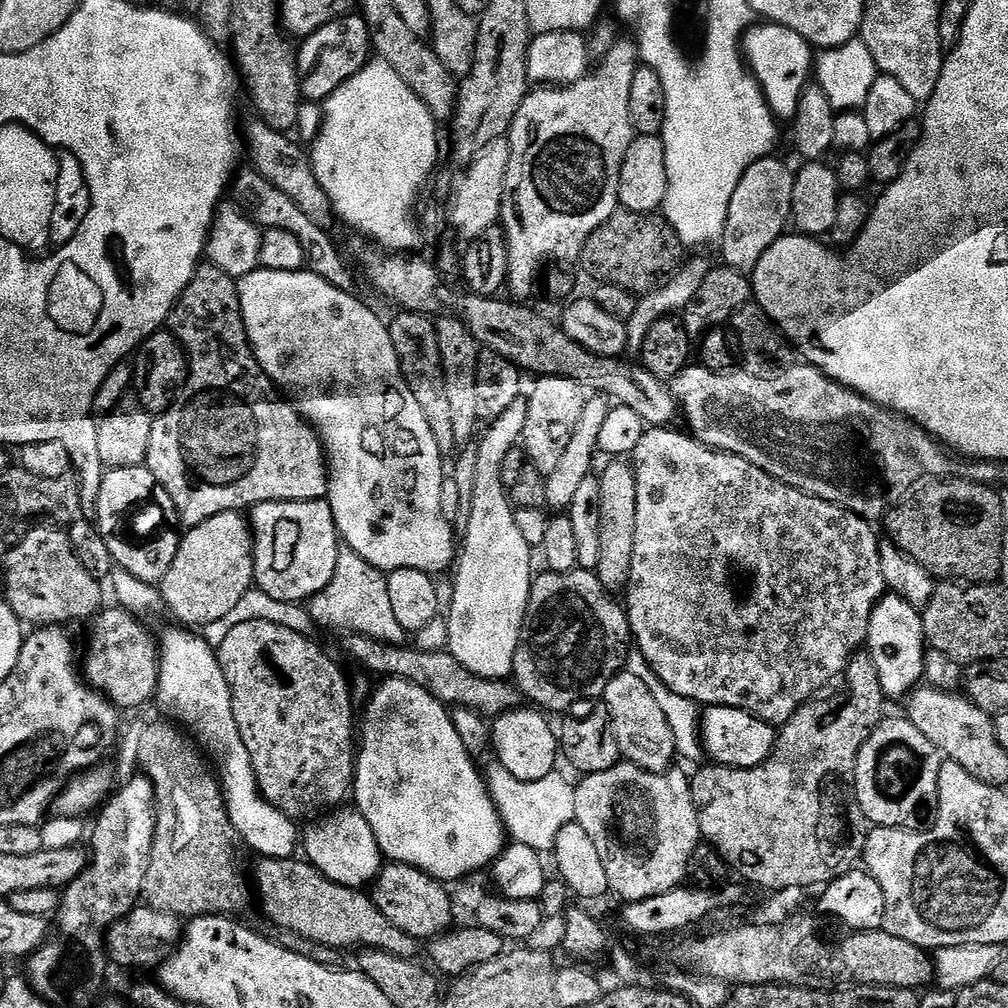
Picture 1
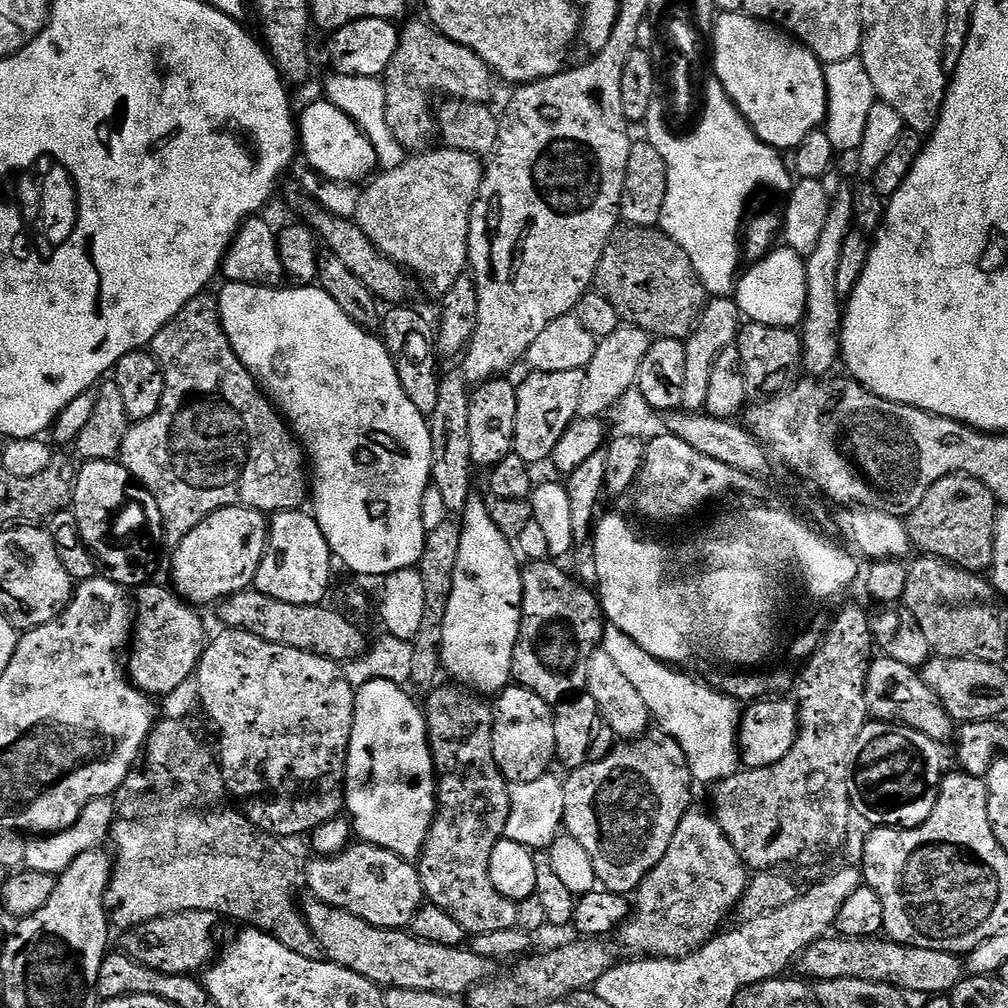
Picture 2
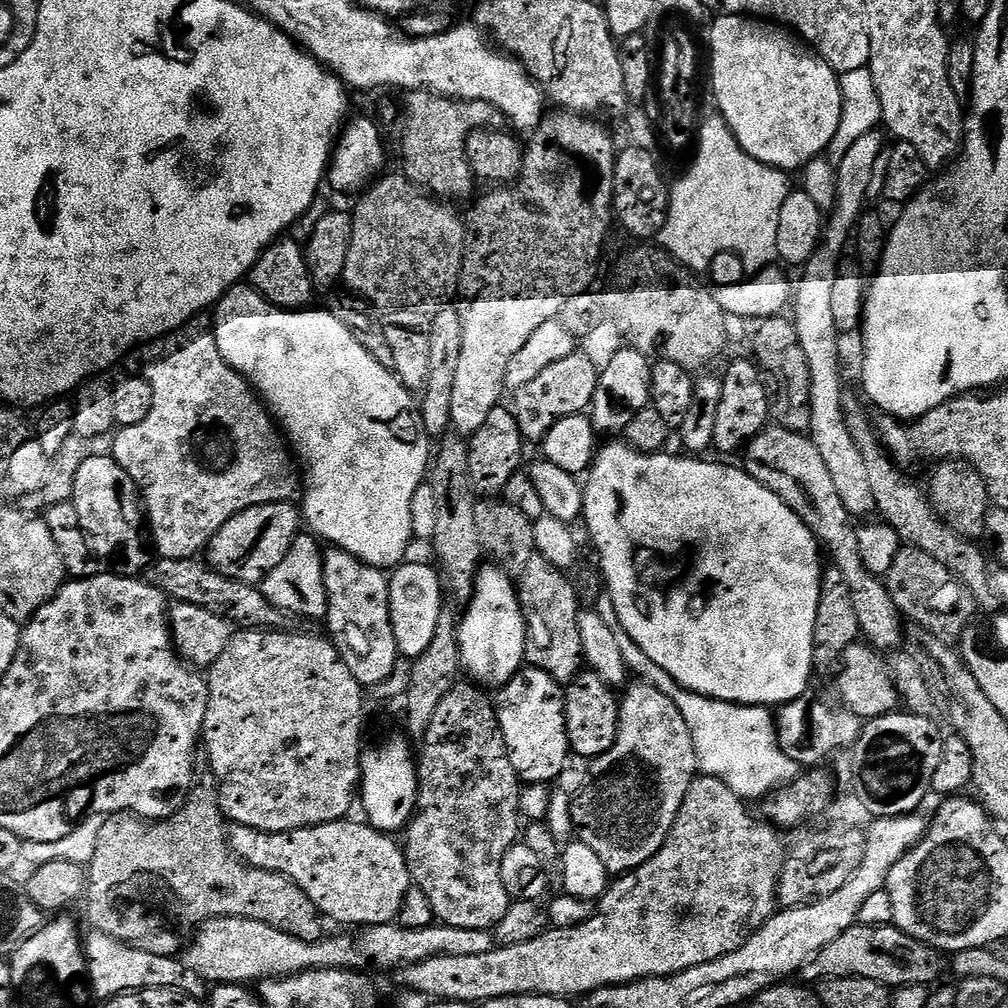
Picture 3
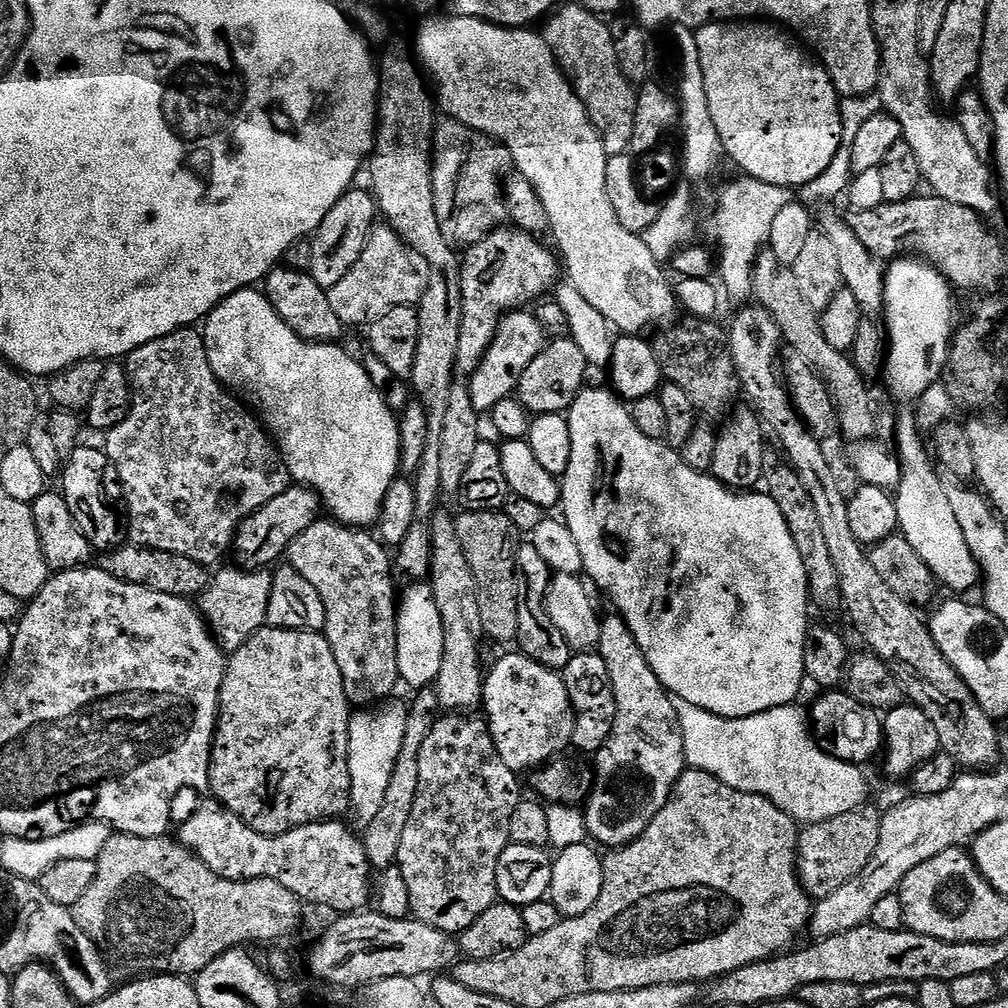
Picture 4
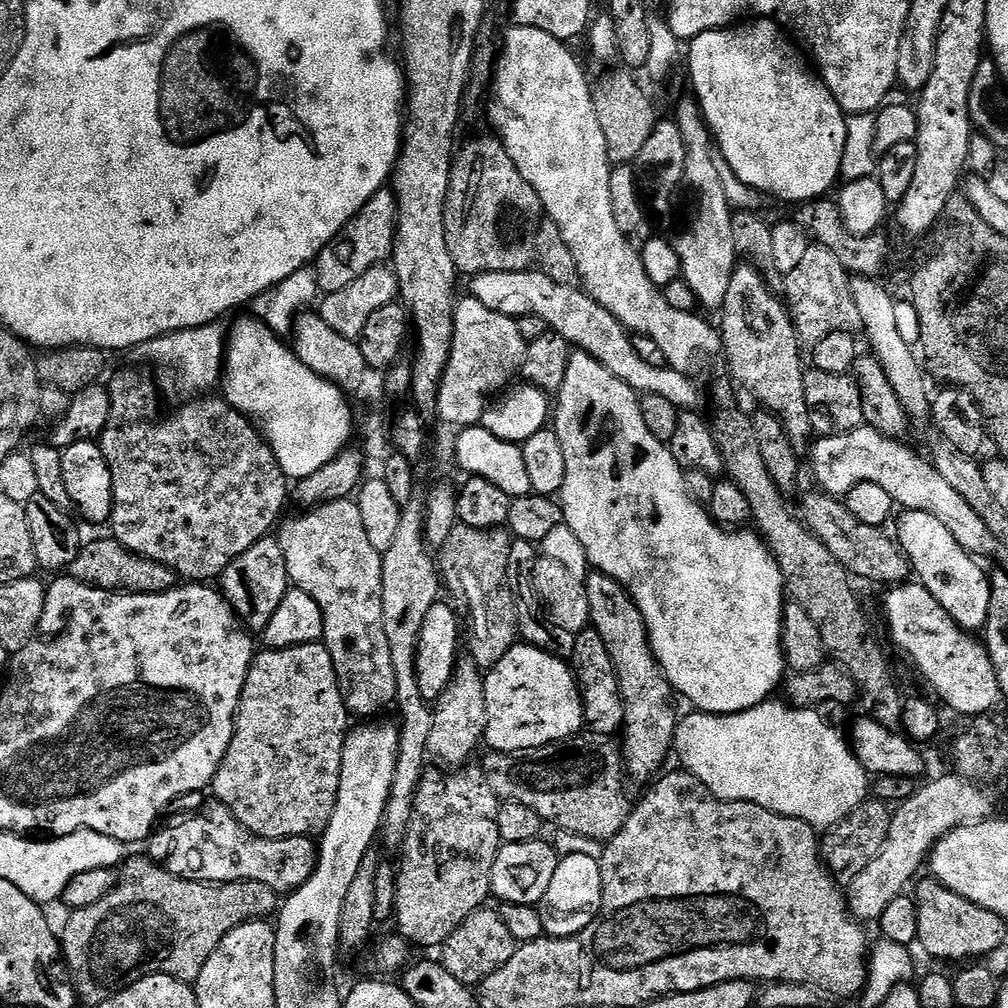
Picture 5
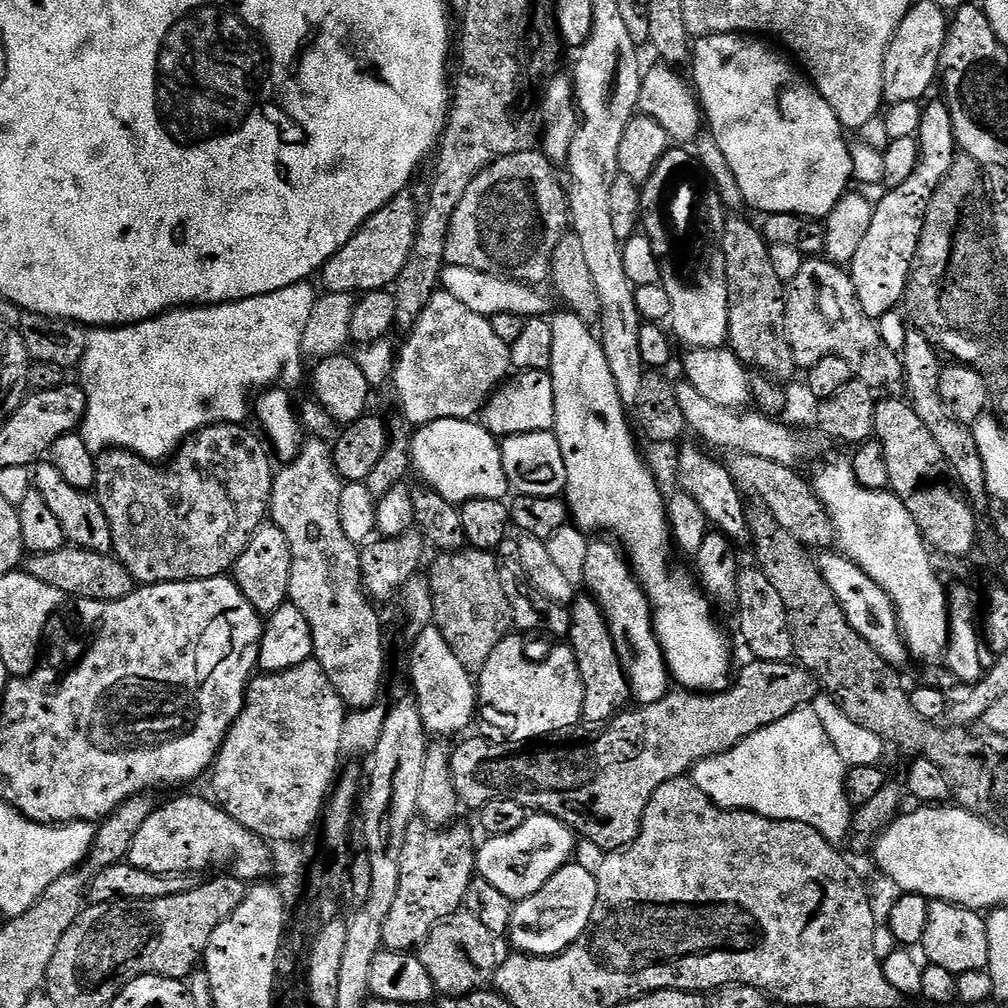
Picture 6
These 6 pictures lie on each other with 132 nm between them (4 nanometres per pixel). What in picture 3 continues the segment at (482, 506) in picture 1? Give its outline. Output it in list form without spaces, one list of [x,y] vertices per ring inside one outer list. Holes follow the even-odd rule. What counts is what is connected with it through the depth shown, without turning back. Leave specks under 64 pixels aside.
[[[494,564],[481,567],[473,594],[457,628],[461,669],[473,683],[499,689],[516,676],[524,664],[527,628],[519,593],[511,575]]]

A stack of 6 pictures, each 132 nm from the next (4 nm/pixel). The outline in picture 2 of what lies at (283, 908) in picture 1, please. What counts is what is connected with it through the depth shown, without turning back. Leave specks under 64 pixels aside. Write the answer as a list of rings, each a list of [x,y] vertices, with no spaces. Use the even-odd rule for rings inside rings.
[[[308,898],[302,904],[302,911],[331,963],[354,970],[354,974],[362,974],[362,978],[384,990],[405,988],[460,998],[483,984],[494,972],[493,961],[482,958],[482,954],[468,946],[438,946],[419,940],[408,930],[370,926],[370,922],[315,898]]]

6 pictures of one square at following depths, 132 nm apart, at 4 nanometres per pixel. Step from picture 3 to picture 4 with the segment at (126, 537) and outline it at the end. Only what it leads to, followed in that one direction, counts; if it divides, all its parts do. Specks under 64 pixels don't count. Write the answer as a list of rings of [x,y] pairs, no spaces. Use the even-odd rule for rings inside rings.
[[[77,446],[62,468],[62,477],[64,476],[62,495],[66,506],[70,506],[70,514],[74,514],[81,530],[96,550],[111,550],[122,540],[121,517],[119,520],[112,513],[112,508],[104,497],[104,471],[109,471],[109,468],[110,461],[101,449],[99,452],[96,448],[84,448],[84,446]]]

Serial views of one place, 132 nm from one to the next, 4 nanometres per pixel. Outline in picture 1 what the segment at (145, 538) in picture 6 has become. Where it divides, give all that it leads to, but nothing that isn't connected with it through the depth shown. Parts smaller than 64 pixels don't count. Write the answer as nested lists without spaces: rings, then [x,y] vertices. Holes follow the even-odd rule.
[[[201,263],[172,307],[166,328],[183,346],[188,357],[188,378],[168,411],[153,419],[144,464],[150,474],[158,478],[162,490],[170,494],[181,525],[190,529],[206,522],[206,518],[214,518],[214,514],[243,513],[262,502],[325,499],[328,495],[328,466],[324,446],[316,429],[301,416],[295,404],[281,395],[256,361],[232,276],[222,274],[218,266]]]

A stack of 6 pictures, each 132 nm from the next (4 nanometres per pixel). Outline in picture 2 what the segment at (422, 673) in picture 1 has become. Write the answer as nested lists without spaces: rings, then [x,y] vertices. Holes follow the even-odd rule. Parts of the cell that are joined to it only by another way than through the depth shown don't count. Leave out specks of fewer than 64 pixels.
[[[249,590],[220,601],[218,611],[225,629],[242,628],[266,642],[313,652],[327,660],[345,662],[358,659],[368,652],[370,640],[364,637],[363,630],[350,617],[343,616],[338,609],[328,607],[324,604],[282,602],[278,598],[270,598],[270,594]]]

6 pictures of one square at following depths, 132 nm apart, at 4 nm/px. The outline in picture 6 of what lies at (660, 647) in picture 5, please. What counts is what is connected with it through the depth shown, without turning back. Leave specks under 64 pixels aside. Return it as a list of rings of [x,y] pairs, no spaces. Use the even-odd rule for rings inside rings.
[[[562,310],[558,316],[551,317],[552,329],[554,330],[554,358],[550,375],[552,377],[552,385],[554,386],[556,427],[554,429],[558,438],[558,446],[562,446],[562,458],[566,462],[566,503],[571,519],[574,521],[575,527],[579,528],[585,534],[607,534],[609,537],[615,538],[622,543],[622,547],[631,563],[632,571],[636,573],[637,580],[644,587],[644,592],[648,595],[648,601],[652,604],[652,620],[656,623],[656,637],[660,639],[660,645],[664,651],[664,657],[668,663],[668,670],[673,681],[676,680],[681,689],[695,690],[705,694],[715,694],[724,691],[729,687],[732,672],[732,648],[728,645],[728,636],[720,629],[720,624],[716,621],[716,616],[712,613],[714,604],[711,599],[701,589],[701,585],[695,579],[692,580],[684,572],[675,572],[674,569],[668,568],[672,564],[672,552],[674,553],[674,541],[672,539],[672,526],[668,523],[668,506],[666,496],[660,493],[660,484],[656,481],[654,473],[648,469],[648,464],[644,461],[644,456],[640,453],[640,448],[636,445],[636,436],[632,433],[632,428],[628,425],[628,416],[626,406],[622,402],[622,398],[618,394],[618,386],[614,382],[614,374],[610,374],[610,362],[606,362],[606,354],[600,345],[599,335],[589,325],[584,324],[580,317],[569,310]]]

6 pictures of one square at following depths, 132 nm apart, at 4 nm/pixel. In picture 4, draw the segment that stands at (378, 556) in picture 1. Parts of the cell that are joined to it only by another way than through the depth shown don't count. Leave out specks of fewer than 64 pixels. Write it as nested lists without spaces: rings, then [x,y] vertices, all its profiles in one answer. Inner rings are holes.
[[[255,287],[244,288],[240,292],[230,294],[224,299],[203,321],[202,335],[204,337],[208,361],[214,370],[214,374],[219,378],[220,383],[223,384],[225,388],[235,393],[237,397],[247,401],[258,413],[259,419],[262,421],[265,429],[270,433],[280,455],[284,458],[284,464],[288,468],[289,477],[291,477],[297,485],[312,489],[312,491],[319,496],[321,505],[323,505],[327,511],[329,508],[329,510],[333,512],[329,513],[331,513],[339,523],[361,530],[375,525],[380,519],[380,511],[384,505],[386,494],[390,490],[393,482],[398,479],[398,473],[400,472],[400,421],[397,413],[395,411],[392,413],[391,406],[384,401],[383,394],[376,389],[375,382],[368,377],[367,370],[364,369],[346,349],[339,348],[341,346],[339,343],[313,342],[300,339],[300,335],[277,314],[274,306],[268,301],[263,291],[257,290]]]

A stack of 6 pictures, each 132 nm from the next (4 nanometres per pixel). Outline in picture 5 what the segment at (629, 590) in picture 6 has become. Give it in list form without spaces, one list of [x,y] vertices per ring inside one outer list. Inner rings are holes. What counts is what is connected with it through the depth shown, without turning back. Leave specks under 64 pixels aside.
[[[593,571],[584,585],[586,598],[590,598],[591,627],[602,634],[602,642],[606,642],[624,700],[623,767],[631,779],[633,776],[636,780],[651,781],[665,767],[668,752],[670,756],[676,742],[678,715],[672,705],[674,689],[656,661],[642,614],[626,589],[614,578],[598,571]]]

